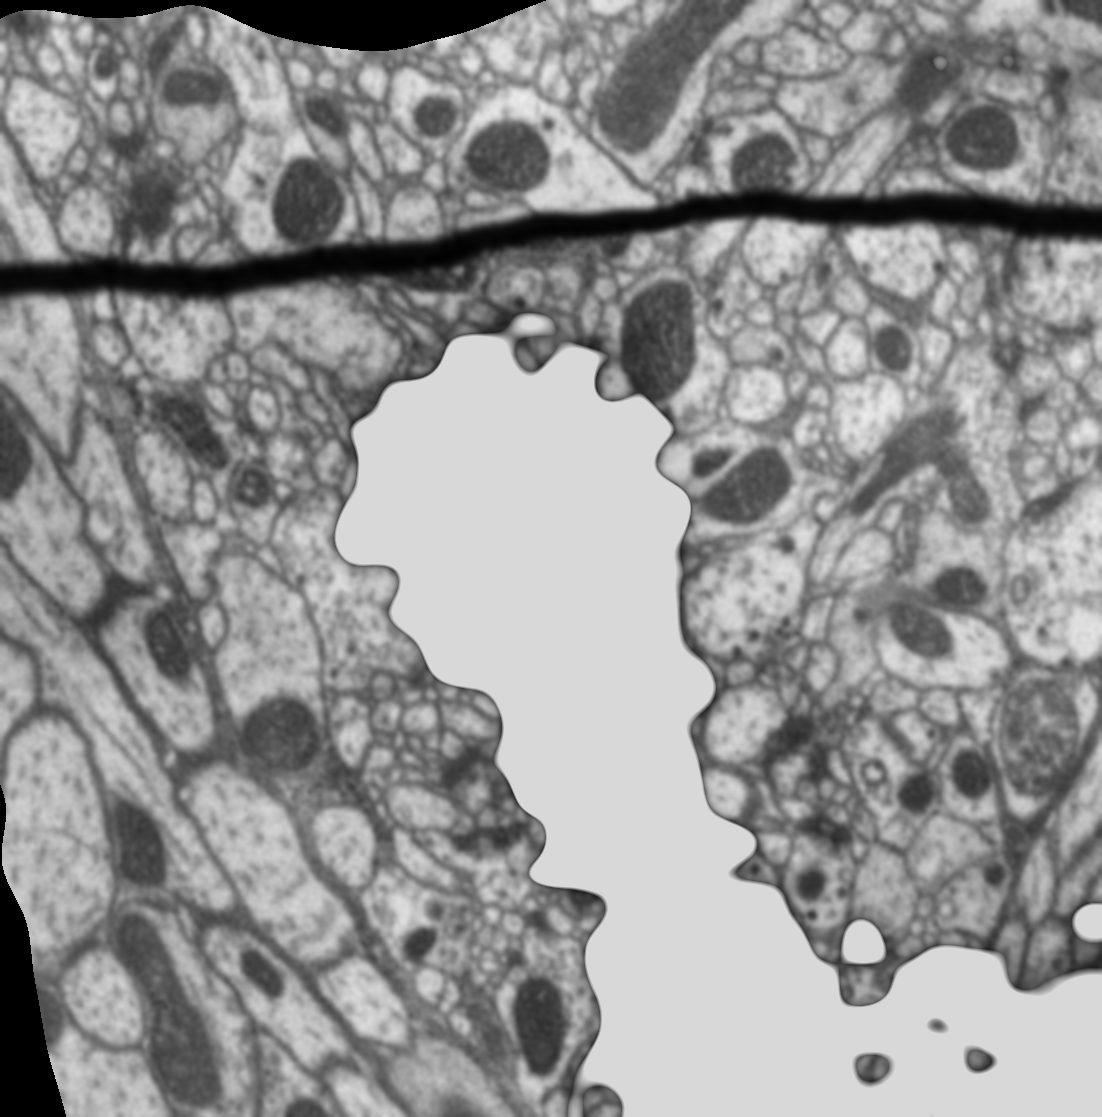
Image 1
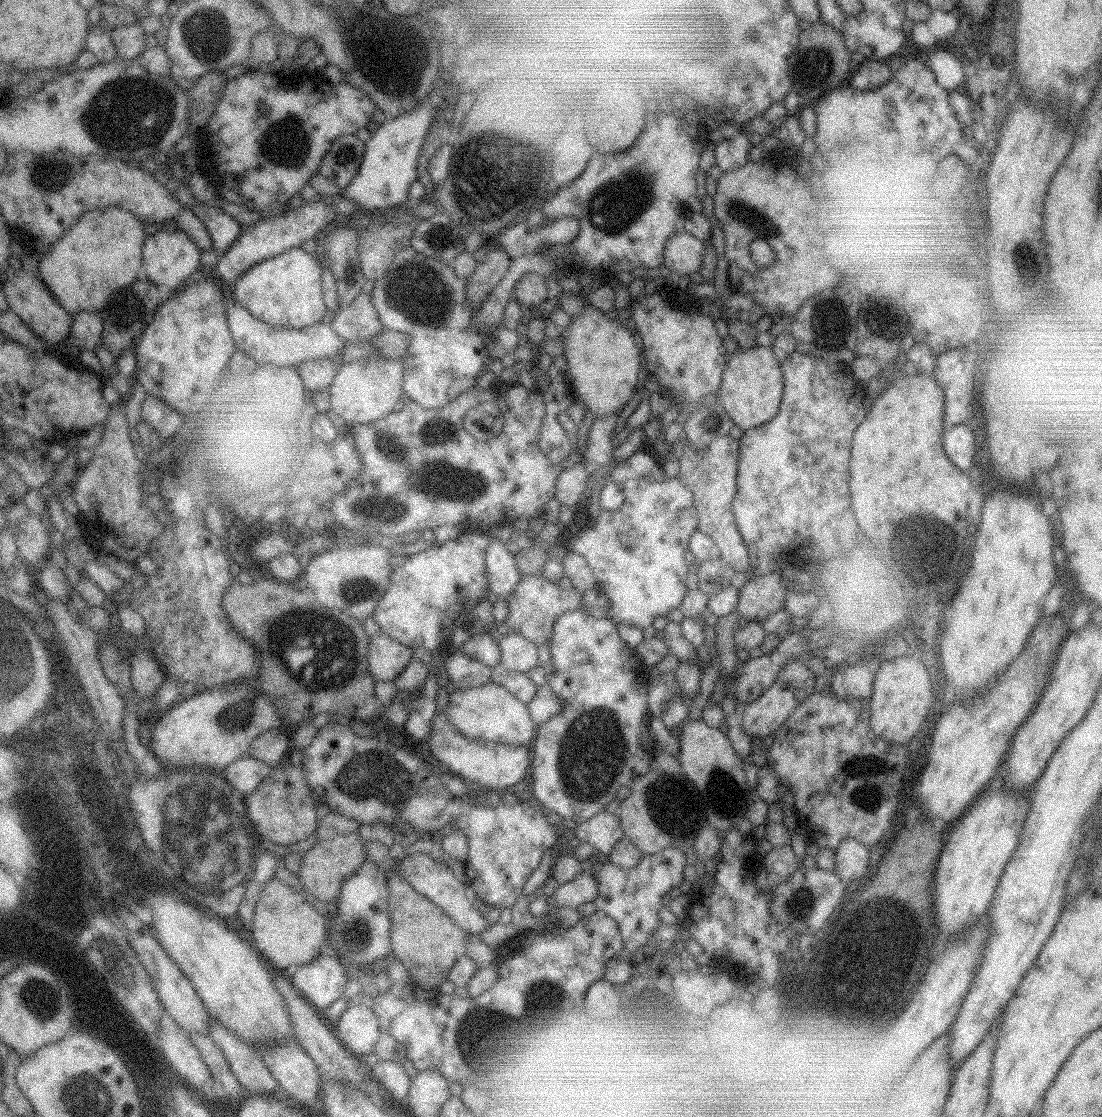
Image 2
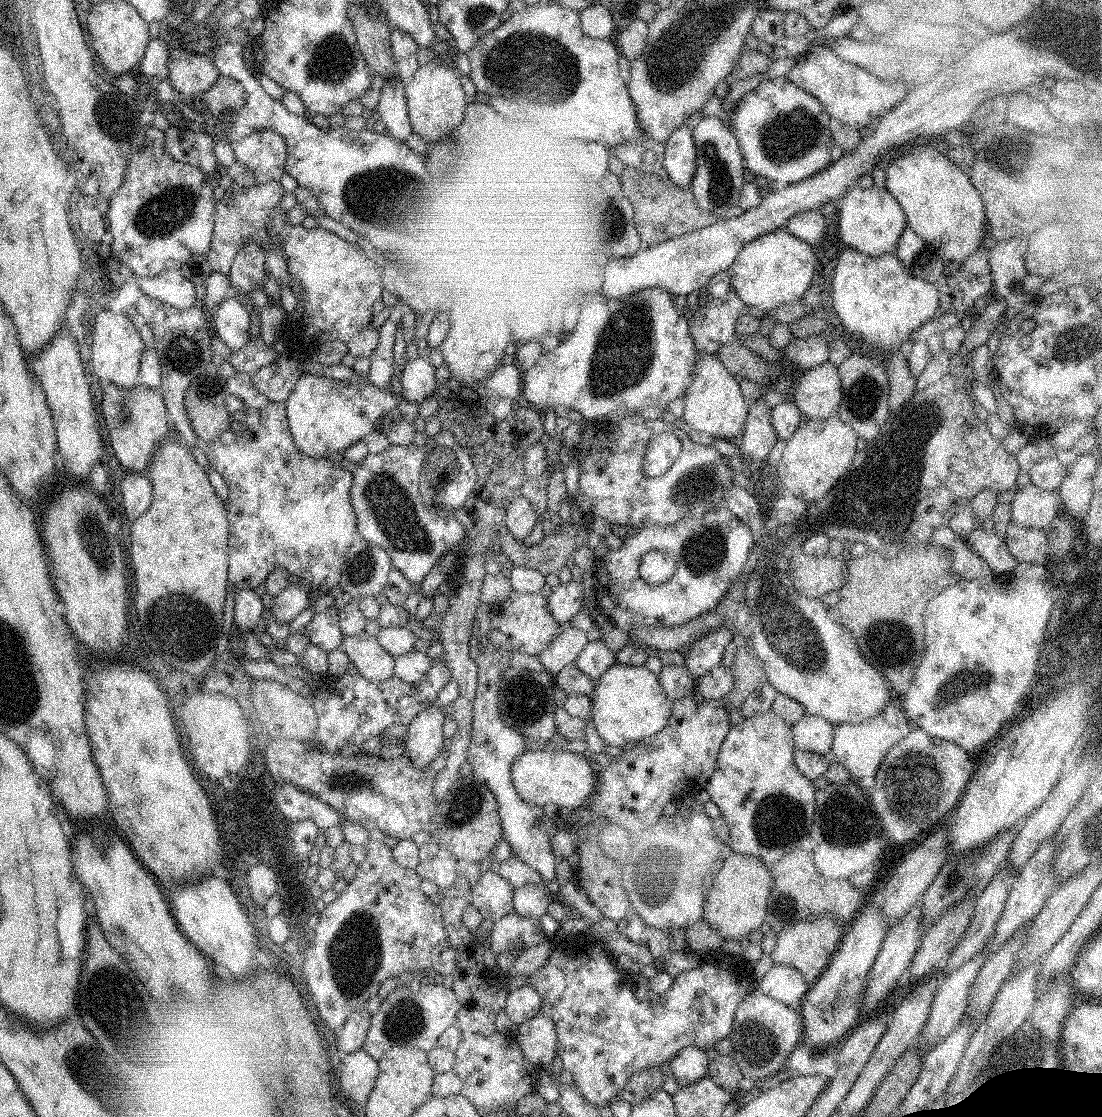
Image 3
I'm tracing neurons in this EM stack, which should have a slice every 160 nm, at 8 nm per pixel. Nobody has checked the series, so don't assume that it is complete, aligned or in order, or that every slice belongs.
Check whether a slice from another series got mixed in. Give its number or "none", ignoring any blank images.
none

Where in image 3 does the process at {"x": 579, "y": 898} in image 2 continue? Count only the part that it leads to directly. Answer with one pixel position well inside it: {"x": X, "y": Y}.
{"x": 491, "y": 896}

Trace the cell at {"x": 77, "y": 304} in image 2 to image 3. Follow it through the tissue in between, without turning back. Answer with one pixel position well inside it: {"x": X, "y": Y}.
{"x": 939, "y": 203}

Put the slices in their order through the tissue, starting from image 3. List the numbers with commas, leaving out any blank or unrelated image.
3, 1, 2

